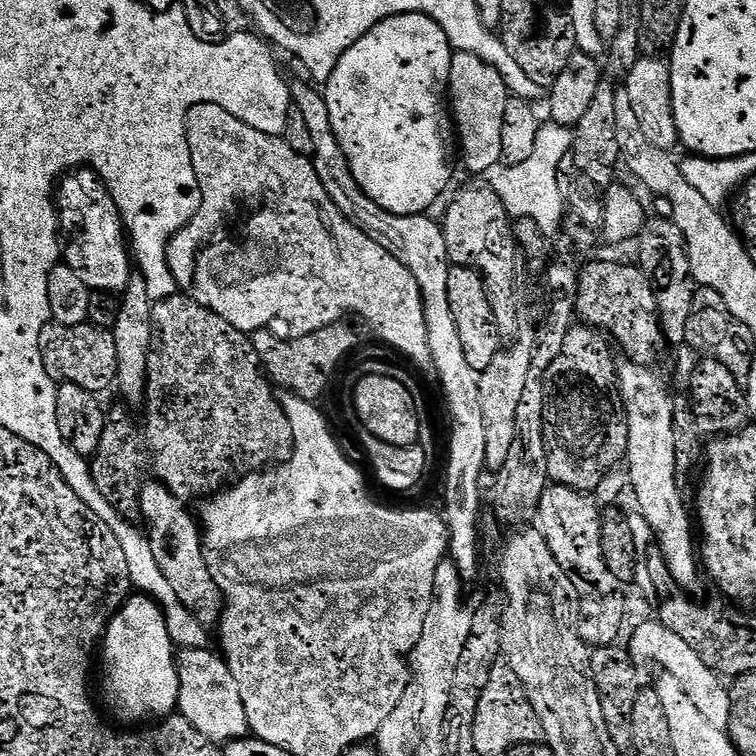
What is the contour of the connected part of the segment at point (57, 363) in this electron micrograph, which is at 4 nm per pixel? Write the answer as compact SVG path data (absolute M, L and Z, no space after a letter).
M49 322L40 335L42 362L50 374L50 378L60 384L82 386L82 390L93 394L101 394L115 385L118 374L118 346L114 346L114 338L107 328L95 328L93 324L78 326L62 326Z

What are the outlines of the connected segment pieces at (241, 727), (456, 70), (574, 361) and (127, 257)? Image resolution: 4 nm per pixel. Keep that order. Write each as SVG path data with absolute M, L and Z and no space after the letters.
M190 648L179 653L178 712L190 721L194 730L206 734L206 738L210 738L217 746L227 746L235 740L245 739L250 731L246 706L242 706L242 693L238 690L238 682L234 682L234 674L230 674L223 655L213 652L208 648Z
M456 52L452 57L447 95L450 97L450 116L456 119L460 135L460 156L472 172L487 174L502 158L502 128L510 93L502 74L474 54Z
M574 326L566 334L566 342L562 342L562 355L554 358L554 366L544 376L544 437L546 438L546 462L548 463L548 479L553 484L561 484L570 490L595 493L596 487L612 472L621 467L627 454L627 422L618 403L617 361L612 360L613 349L608 349L609 341L601 333L587 326Z
M76 170L58 185L60 230L66 243L63 263L68 265L86 286L98 292L123 293L134 275L134 260L126 239L124 221L104 181L91 170Z

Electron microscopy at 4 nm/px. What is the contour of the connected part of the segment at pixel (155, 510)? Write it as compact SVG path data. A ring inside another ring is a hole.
M151 482L139 489L138 512L144 515L148 523L146 535L150 542L150 550L154 550L154 559L157 560L162 574L174 586L174 594L182 601L182 606L198 618L206 626L219 625L220 616L224 612L224 595L214 582L214 574L210 574L210 566L206 566L204 546L202 543L202 528L194 517L188 513L189 505L179 500L166 485Z

